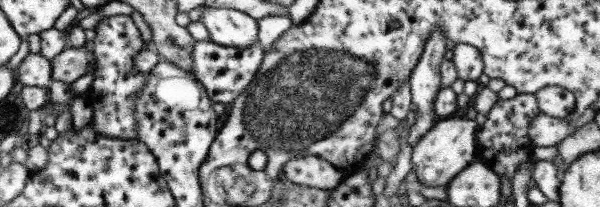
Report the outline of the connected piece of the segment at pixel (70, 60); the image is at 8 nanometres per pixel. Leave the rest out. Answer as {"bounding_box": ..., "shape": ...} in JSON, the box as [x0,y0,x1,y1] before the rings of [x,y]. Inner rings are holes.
{"bounding_box":[50,45,95,84],"shape":[[[85,45],[63,49],[51,60],[50,79],[70,84],[86,73],[88,66],[92,70],[93,63],[95,63],[93,51]]]}

